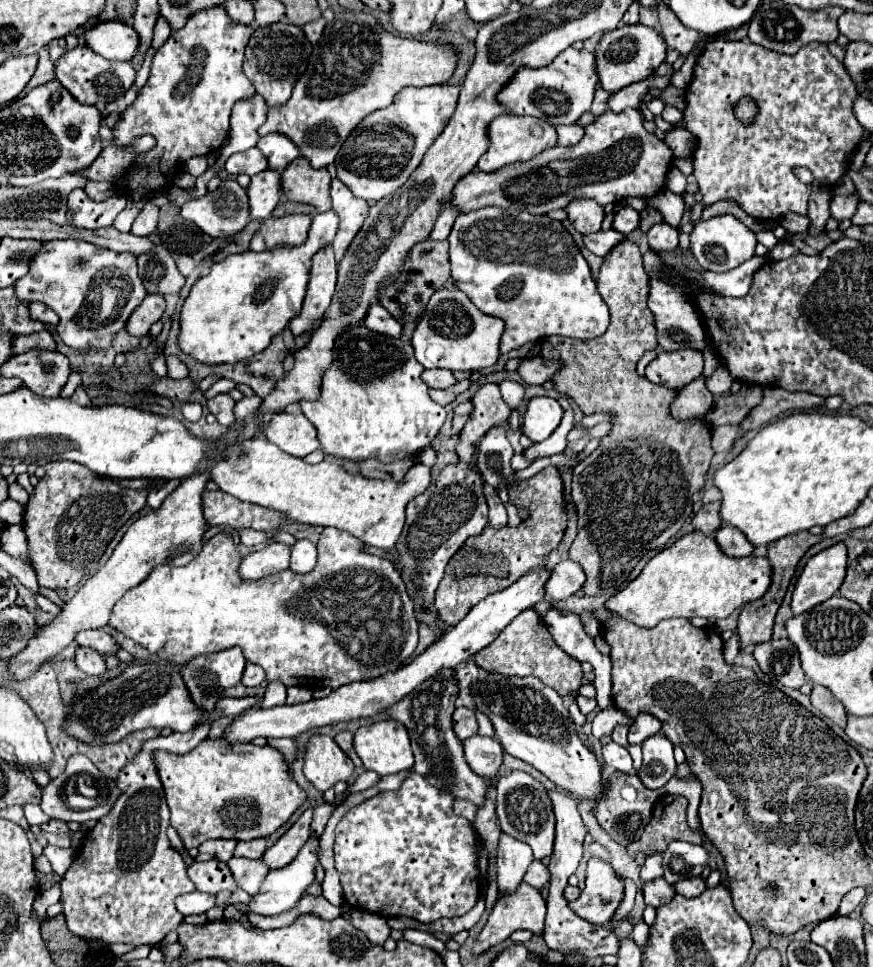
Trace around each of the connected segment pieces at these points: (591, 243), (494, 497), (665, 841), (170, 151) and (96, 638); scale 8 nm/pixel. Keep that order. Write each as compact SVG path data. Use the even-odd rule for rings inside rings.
M614 228L610 230L602 230L602 232L596 232L596 234L588 234L584 236L584 244L590 252L594 252L596 256L606 256L608 252L612 252L612 248L616 244L620 244L620 240L624 240L626 236L620 236L620 232L616 232Z
M484 484L484 494L486 494L486 500L488 500L488 508L490 508L490 522L488 522L488 524L490 524L492 528L502 528L502 526L506 526L508 514L506 514L506 508L502 506L502 500L500 500L498 492L496 492L492 486Z
M662 796L652 810L652 820L646 826L640 842L628 844L628 854L634 856L636 852L664 852L672 840L702 844L702 838L696 832L692 832L686 824L686 806L688 800L684 796Z
M212 6L212 8L204 8L200 12L196 12L182 30L176 30L170 34L170 38L164 42L164 46L154 54L152 60L152 70L150 70L150 78L146 82L146 86L142 88L142 94L136 98L136 102L132 106L126 108L126 112L122 114L122 120L118 122L114 134L116 134L116 144L126 146L130 144L136 136L140 134L152 134L156 138L156 148L138 156L134 164L142 164L146 166L140 172L128 170L124 172L124 176L116 182L118 190L132 190L140 184L152 188L152 192L158 192L162 188L166 188L168 184L172 184L174 176L180 172L180 164L184 164L188 158L192 156L206 156L210 152L216 152L228 138L228 120L230 120L230 112L232 106L236 104L236 100L254 96L256 90L252 88L252 82L244 76L242 72L242 60L244 60L244 50L248 40L252 38L254 26L250 24L236 24L236 20L232 20L226 12L224 6Z
M84 630L76 634L76 642L80 646L92 648L102 656L116 656L116 652L120 650L120 644L116 642L116 638L112 638L106 630Z

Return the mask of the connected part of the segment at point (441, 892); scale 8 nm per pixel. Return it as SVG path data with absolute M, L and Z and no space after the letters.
M412 772L398 790L380 792L350 808L336 826L334 844L344 904L386 918L408 916L424 924L466 914L476 904L480 890L480 872L476 868L478 838L468 820L462 820L452 812L452 802L454 798L450 794L434 788L422 776Z

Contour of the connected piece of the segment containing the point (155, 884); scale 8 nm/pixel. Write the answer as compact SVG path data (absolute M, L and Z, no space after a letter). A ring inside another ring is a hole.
M196 726L192 732L172 732L170 736L158 736L152 740L146 740L140 748L140 752L132 758L132 764L126 764L120 770L120 776L116 778L116 786L122 790L120 798L112 806L110 814L98 820L98 824L88 832L90 838L82 842L82 848L76 854L76 860L68 868L68 872L62 876L62 906L68 928L82 938L88 940L102 940L106 944L126 942L134 946L156 946L164 940L164 936L176 928L184 916L176 910L174 900L176 896L184 892L194 892L196 886L190 882L186 864L182 856L170 846L166 828L170 826L170 810L166 806L164 788L156 776L156 764L152 760L156 750L172 752L172 754L186 754L196 744L200 744L208 736L210 726Z

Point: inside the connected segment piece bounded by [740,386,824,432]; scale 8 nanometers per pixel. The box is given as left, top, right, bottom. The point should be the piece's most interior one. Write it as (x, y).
(777, 401)

